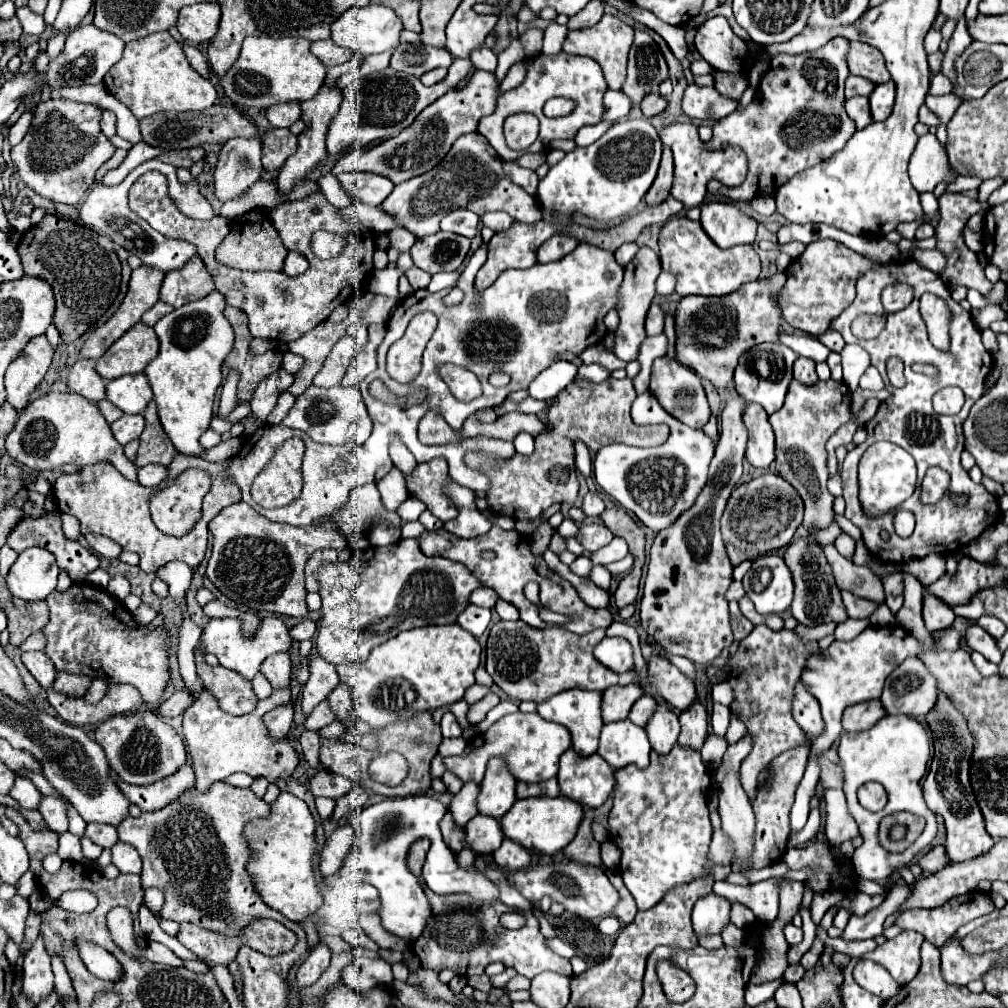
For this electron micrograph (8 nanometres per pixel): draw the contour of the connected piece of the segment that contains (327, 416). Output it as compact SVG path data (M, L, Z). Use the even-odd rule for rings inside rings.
M309 386L305 394L297 396L295 406L289 410L287 418L281 424L303 430L319 444L349 444L349 446L355 444L357 446L357 444L363 444L371 434L371 418L367 416L365 402L361 400L359 390L351 386L349 388Z

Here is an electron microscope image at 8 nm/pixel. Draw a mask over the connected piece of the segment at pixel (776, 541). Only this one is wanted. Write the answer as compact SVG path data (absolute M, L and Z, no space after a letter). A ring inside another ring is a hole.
M763 474L747 484L737 486L721 518L723 542L727 546L731 564L737 566L743 560L755 560L761 554L785 548L803 522L803 510L805 506L801 496L779 474Z

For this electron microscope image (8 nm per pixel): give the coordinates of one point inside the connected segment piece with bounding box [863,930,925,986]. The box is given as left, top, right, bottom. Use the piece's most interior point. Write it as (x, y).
(900, 957)

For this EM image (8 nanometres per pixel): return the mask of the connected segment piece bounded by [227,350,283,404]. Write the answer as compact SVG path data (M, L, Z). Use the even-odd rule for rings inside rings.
M273 350L261 356L251 356L249 352L227 356L227 366L237 368L241 372L241 380L237 386L239 404L253 400L253 392L257 384L281 368L281 358L283 358L281 352L273 352Z

